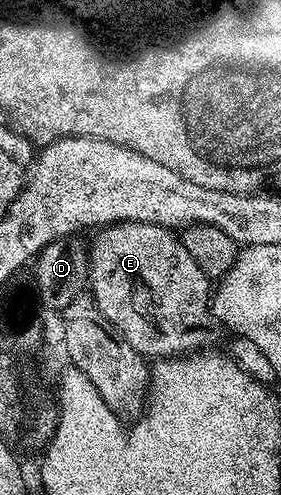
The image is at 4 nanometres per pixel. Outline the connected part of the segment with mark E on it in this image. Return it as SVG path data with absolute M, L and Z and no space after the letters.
M115 223L96 232L93 244L88 244L89 281L88 294L93 296L99 313L114 332L144 355L146 360L176 359L201 353L212 341L211 324L211 280L195 265L195 257L187 253L180 238L170 228L154 223Z

